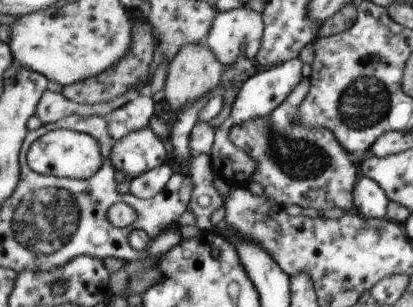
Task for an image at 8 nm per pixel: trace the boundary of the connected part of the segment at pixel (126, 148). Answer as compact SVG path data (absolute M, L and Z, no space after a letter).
M148 127L129 132L112 148L112 164L130 180L148 170L161 166L165 160L165 146Z

